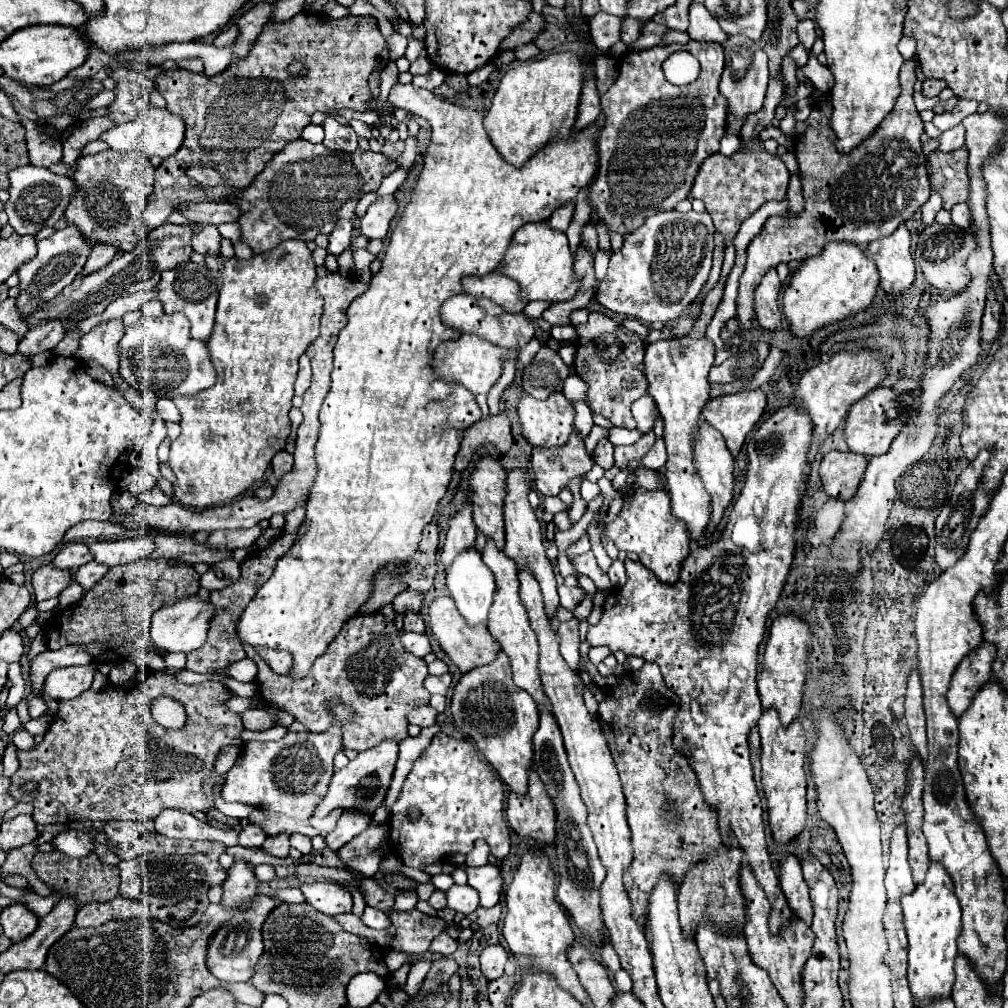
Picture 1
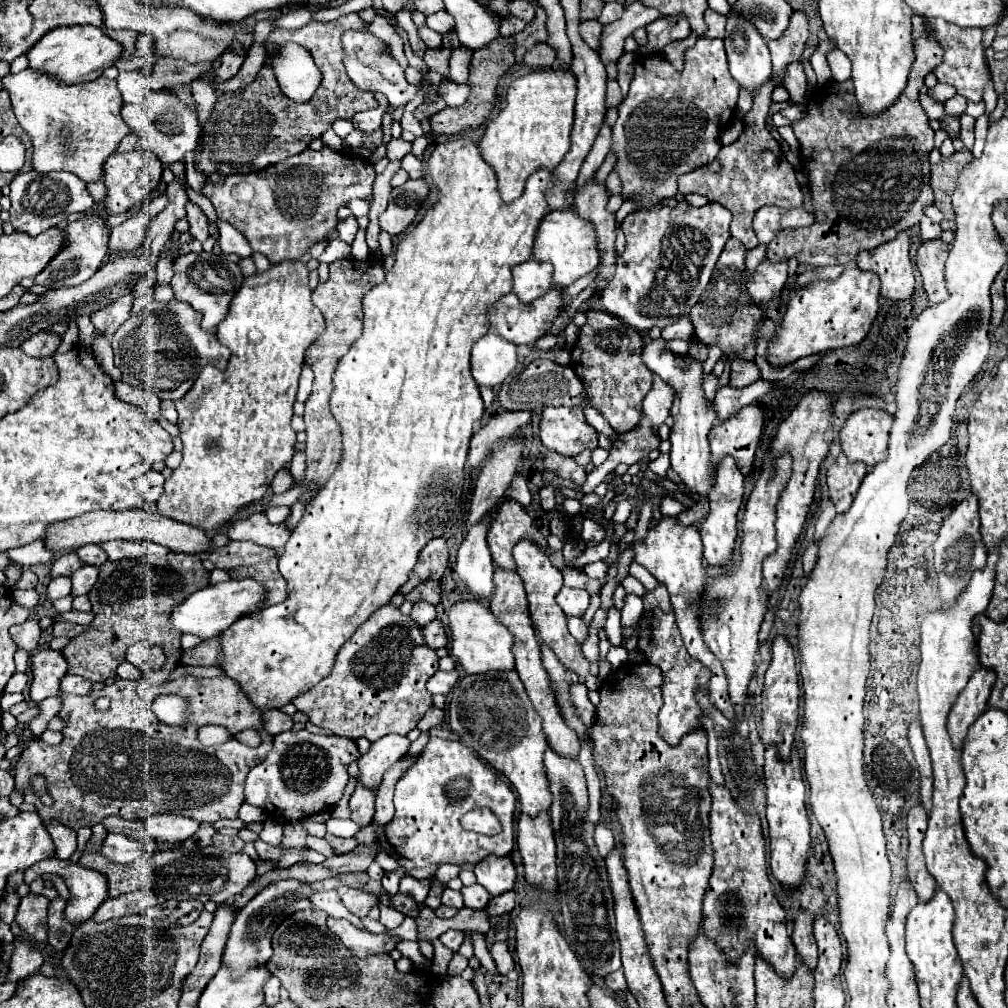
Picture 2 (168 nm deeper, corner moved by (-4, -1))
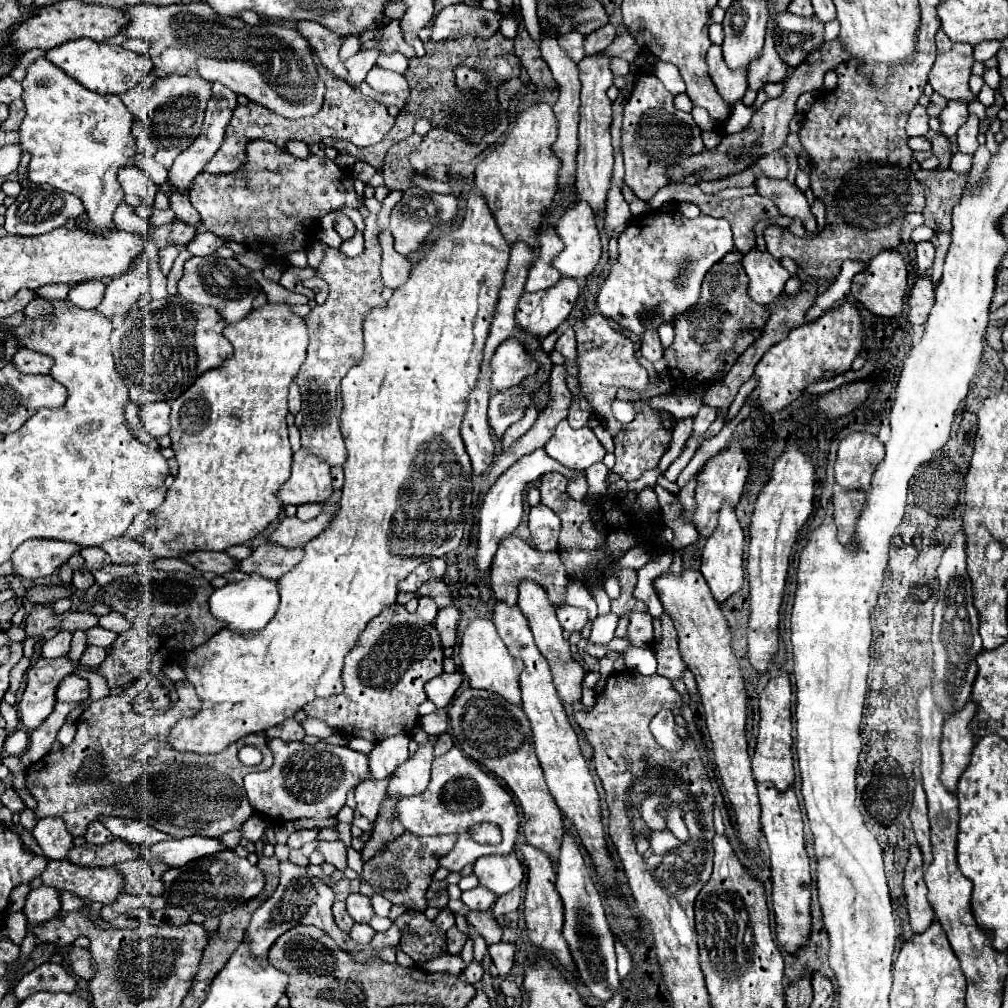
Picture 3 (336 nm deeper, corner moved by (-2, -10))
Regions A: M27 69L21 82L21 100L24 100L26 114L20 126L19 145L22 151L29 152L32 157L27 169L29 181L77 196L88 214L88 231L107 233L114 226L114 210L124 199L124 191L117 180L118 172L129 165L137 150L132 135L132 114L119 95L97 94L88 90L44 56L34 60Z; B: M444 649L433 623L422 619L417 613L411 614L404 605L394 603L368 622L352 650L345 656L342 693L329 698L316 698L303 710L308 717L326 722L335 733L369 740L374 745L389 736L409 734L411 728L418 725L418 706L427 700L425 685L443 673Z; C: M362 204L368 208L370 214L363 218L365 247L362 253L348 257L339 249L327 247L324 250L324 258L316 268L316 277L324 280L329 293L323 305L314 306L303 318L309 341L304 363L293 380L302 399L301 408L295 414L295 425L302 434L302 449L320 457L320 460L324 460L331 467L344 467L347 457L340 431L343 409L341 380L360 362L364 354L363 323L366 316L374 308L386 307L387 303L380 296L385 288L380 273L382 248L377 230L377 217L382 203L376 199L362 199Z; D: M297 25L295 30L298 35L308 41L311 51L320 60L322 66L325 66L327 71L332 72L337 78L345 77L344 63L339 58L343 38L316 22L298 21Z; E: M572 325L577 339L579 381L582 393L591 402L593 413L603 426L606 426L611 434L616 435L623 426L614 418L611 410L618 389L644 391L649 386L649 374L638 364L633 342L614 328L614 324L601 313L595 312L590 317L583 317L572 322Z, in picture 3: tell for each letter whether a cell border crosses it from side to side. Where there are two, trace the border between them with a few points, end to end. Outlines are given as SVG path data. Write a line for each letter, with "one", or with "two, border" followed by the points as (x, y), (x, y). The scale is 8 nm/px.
A: one
B: one
C: one
D: one
E: one

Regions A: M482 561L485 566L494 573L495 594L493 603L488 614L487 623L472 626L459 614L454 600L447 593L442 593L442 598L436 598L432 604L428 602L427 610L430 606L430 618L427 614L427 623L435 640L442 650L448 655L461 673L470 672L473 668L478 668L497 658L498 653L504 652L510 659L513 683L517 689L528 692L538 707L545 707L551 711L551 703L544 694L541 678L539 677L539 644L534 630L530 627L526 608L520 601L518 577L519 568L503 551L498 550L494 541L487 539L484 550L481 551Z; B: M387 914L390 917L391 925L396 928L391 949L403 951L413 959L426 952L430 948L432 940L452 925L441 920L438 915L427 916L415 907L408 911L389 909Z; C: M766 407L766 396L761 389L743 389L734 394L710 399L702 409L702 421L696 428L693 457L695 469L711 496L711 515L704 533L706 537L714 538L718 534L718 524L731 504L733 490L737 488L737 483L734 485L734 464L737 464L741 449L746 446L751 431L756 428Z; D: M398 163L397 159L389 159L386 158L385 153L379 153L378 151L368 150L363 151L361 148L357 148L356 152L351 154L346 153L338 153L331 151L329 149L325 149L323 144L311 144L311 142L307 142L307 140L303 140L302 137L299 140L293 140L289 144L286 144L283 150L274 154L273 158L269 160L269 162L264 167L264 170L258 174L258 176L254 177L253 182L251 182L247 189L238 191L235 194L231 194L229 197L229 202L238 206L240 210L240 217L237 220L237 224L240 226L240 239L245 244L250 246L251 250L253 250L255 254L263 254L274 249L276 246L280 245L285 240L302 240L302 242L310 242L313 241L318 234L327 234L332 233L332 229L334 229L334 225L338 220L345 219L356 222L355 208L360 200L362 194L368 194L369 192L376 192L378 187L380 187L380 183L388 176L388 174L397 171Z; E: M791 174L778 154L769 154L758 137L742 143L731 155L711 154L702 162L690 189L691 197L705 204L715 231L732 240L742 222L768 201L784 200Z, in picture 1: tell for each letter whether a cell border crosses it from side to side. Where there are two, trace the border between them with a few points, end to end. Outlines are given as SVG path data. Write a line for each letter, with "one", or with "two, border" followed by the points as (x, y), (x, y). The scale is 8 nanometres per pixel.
A: two, border (486, 624), (488, 632), (497, 641), (501, 650)
B: one
C: two, border (702, 420), (711, 425), (723, 437), (728, 451), (736, 461)
D: one
E: one

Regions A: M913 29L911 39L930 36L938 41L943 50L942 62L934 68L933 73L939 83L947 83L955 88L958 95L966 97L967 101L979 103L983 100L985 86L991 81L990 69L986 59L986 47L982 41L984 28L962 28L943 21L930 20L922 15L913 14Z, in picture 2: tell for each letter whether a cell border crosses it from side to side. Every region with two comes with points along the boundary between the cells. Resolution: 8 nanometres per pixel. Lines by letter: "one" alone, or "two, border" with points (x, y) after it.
A: one

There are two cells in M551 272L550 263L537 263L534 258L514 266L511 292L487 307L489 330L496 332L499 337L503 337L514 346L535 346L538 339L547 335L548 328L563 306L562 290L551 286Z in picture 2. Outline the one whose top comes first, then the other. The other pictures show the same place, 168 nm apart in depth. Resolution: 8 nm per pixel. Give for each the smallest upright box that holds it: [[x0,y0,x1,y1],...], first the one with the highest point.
[[511,258,551,303],[487,286,562,346]]

